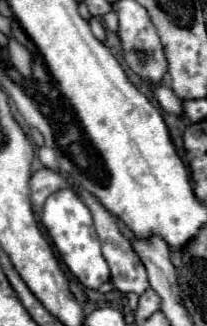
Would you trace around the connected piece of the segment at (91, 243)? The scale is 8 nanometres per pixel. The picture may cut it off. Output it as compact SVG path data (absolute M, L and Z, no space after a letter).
M59 189L45 203L41 225L47 229L51 241L55 243L61 259L69 267L69 271L89 289L99 289L105 281L109 281L109 267L101 253L99 237L95 235L95 225L91 219L91 211L73 189Z

